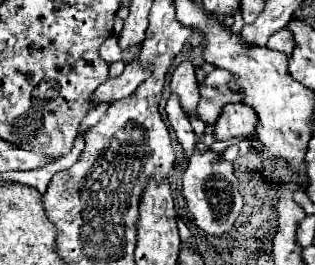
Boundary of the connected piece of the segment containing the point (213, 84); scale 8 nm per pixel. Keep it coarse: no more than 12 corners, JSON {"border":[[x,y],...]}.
{"border":[[212,71],[198,83],[196,117],[216,123],[220,107],[236,103],[228,71]]}

